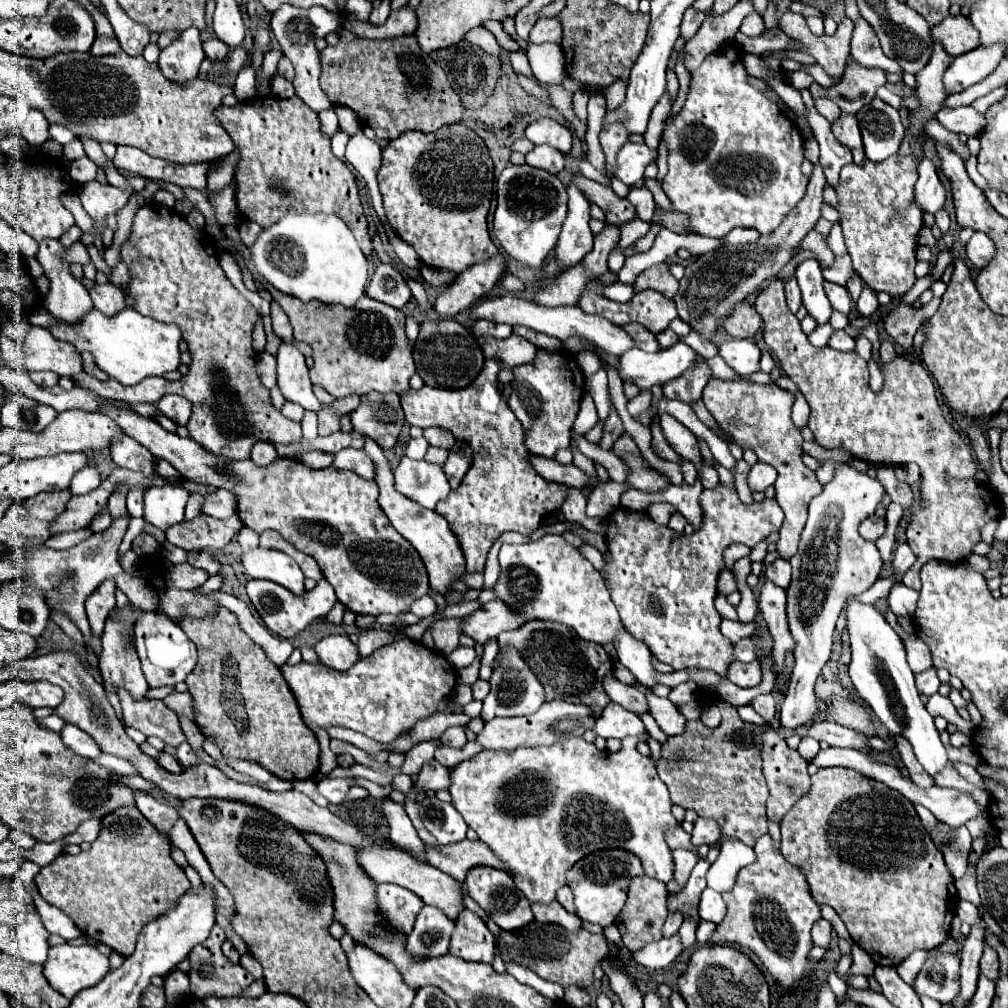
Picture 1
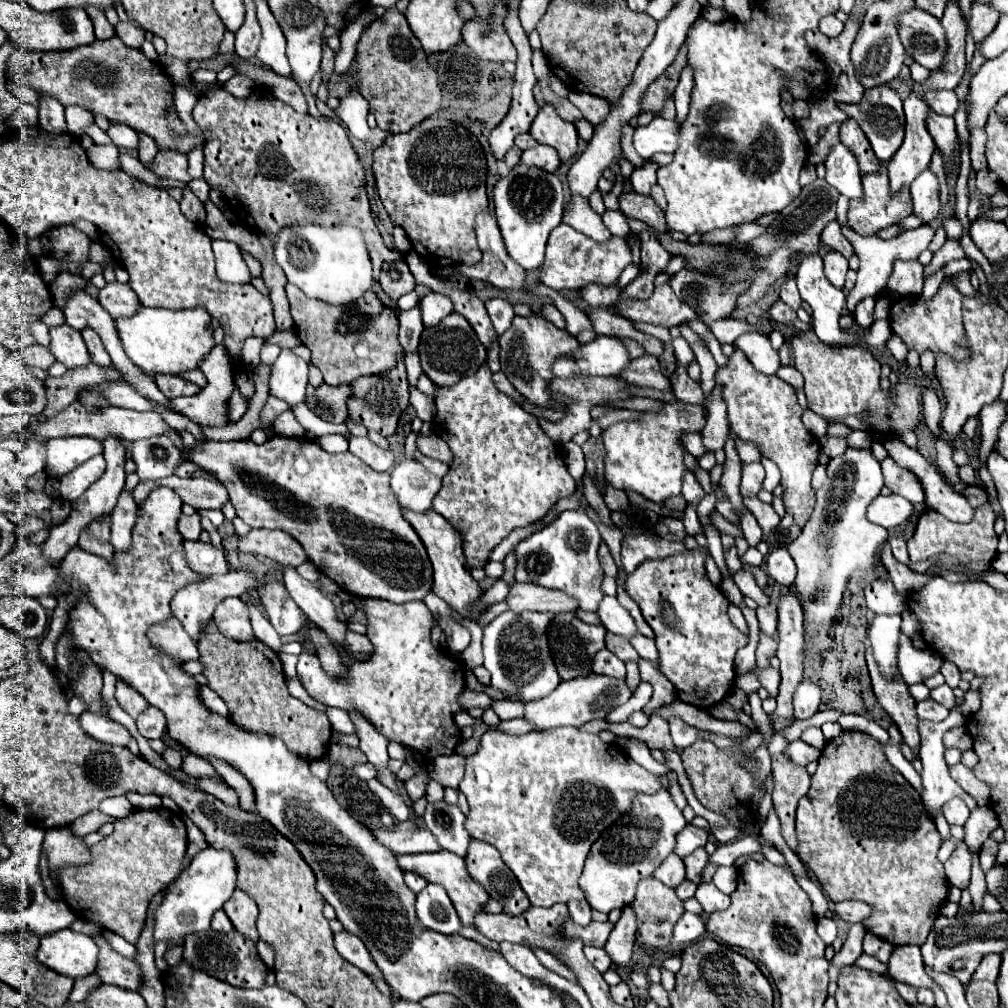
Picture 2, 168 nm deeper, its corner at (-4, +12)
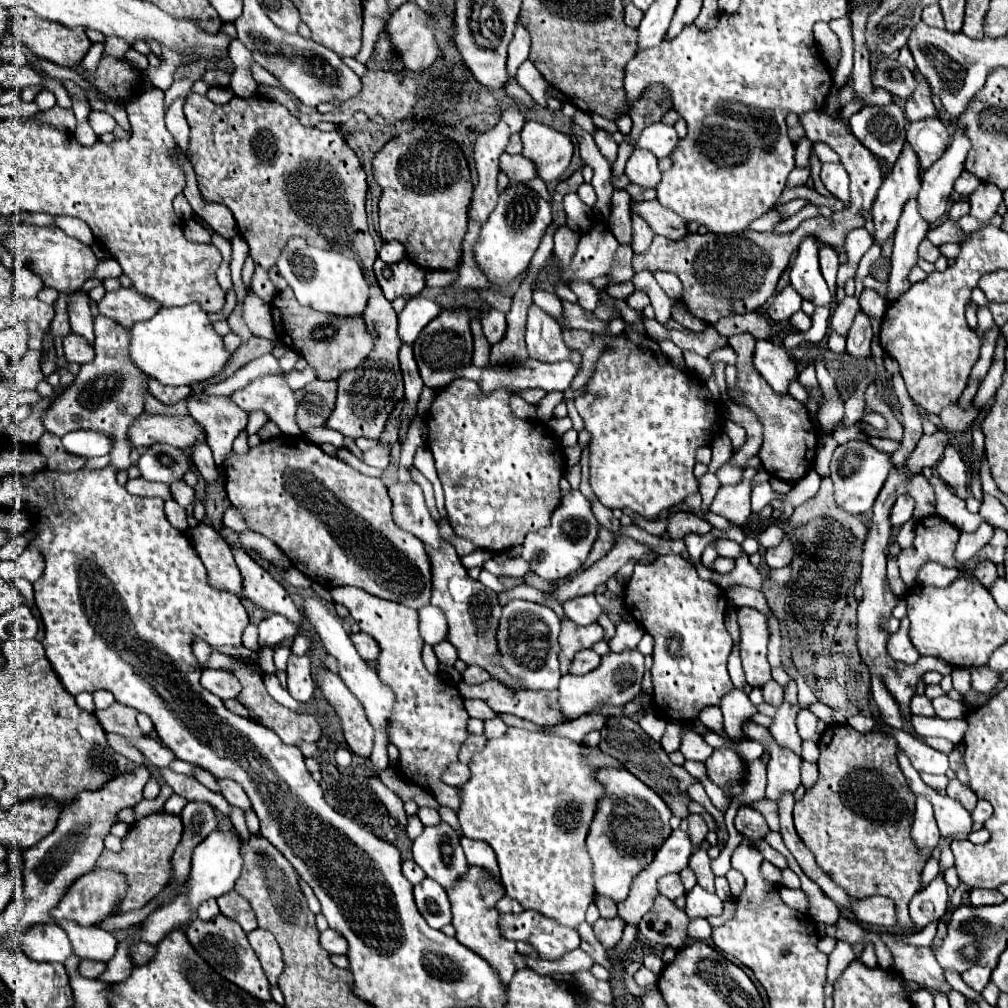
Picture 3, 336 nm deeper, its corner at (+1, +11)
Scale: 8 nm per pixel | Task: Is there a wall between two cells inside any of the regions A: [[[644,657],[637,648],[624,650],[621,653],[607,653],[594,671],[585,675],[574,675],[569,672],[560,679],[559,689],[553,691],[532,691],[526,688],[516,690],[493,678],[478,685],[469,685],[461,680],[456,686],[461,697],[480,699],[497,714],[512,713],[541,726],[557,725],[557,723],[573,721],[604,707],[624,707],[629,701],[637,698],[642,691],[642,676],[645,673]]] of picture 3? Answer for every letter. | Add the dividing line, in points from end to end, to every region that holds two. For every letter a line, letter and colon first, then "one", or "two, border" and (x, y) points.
A: two, border (558, 690), (557, 706), (566, 720)

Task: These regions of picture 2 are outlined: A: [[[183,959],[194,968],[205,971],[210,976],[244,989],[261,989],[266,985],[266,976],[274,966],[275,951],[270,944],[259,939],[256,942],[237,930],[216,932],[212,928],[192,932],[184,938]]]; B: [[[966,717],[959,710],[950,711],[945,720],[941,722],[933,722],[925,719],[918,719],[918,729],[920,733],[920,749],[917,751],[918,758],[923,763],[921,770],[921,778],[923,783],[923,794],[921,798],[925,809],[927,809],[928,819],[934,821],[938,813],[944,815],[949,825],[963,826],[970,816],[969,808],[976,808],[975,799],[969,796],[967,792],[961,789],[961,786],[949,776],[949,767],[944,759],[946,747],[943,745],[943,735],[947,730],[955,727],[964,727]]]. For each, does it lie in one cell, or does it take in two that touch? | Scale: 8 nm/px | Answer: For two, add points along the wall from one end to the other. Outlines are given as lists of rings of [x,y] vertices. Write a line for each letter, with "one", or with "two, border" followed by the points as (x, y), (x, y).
A: two, border (256, 943), (258, 955), (270, 968)
B: two, border (968, 808), (958, 796), (955, 796), (942, 806), (942, 812)

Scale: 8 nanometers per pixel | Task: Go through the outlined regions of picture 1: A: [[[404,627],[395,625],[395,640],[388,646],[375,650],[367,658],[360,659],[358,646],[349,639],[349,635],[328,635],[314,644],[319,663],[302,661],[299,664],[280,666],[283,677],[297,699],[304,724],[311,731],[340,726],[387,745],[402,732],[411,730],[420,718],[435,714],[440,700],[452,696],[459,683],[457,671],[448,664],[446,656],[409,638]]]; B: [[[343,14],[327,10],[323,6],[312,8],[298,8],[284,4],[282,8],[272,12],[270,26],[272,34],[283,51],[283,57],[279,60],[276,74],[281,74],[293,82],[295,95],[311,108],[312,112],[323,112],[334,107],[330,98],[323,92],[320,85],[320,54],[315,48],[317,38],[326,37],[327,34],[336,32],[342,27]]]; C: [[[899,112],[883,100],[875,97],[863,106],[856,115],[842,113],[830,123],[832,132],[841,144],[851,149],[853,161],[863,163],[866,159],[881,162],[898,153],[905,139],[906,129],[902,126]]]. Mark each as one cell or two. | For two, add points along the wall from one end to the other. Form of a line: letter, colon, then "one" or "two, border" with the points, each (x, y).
A: two, border (360, 659), (343, 670), (333, 669), (323, 663), (319, 663)
B: two, border (283, 55), (291, 62), (294, 70), (292, 80)
C: two, border (856, 115), (861, 137), (866, 158)

